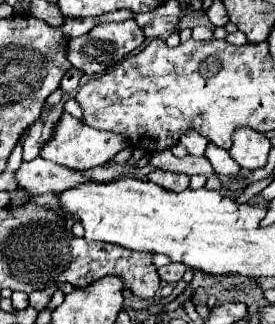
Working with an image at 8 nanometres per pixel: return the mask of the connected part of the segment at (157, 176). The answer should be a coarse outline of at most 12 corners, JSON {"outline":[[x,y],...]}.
{"outline":[[154,171],[148,181],[168,189],[188,189],[190,177],[184,173]]}

